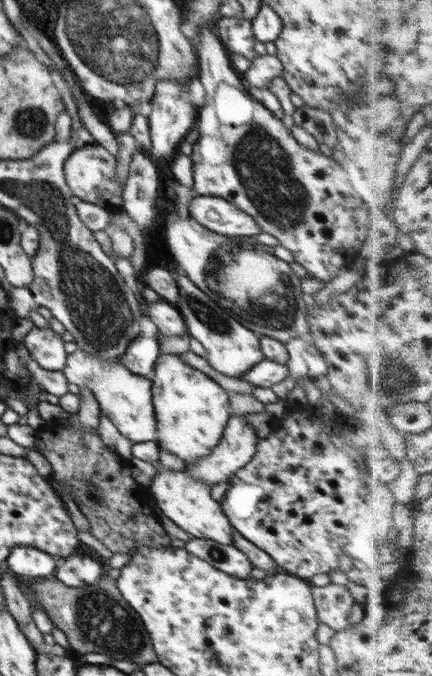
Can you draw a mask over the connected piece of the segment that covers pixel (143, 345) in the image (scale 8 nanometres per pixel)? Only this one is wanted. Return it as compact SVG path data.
M140 334L126 346L124 354L118 358L118 361L124 364L130 372L151 380L156 361L161 355L158 341Z

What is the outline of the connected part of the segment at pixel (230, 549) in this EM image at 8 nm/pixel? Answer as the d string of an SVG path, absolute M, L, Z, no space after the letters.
M196 538L187 542L184 549L221 572L238 579L249 579L255 568L247 556L233 545L227 546L212 540Z

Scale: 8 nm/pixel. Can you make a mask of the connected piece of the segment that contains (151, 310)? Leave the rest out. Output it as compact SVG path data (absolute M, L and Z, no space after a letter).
M158 298L148 299L148 316L162 336L182 336L187 332L183 316L170 304Z

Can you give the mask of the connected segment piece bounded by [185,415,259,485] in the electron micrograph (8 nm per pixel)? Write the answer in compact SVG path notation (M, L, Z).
M232 415L214 453L186 464L185 471L204 484L226 482L254 457L258 438L245 415Z

